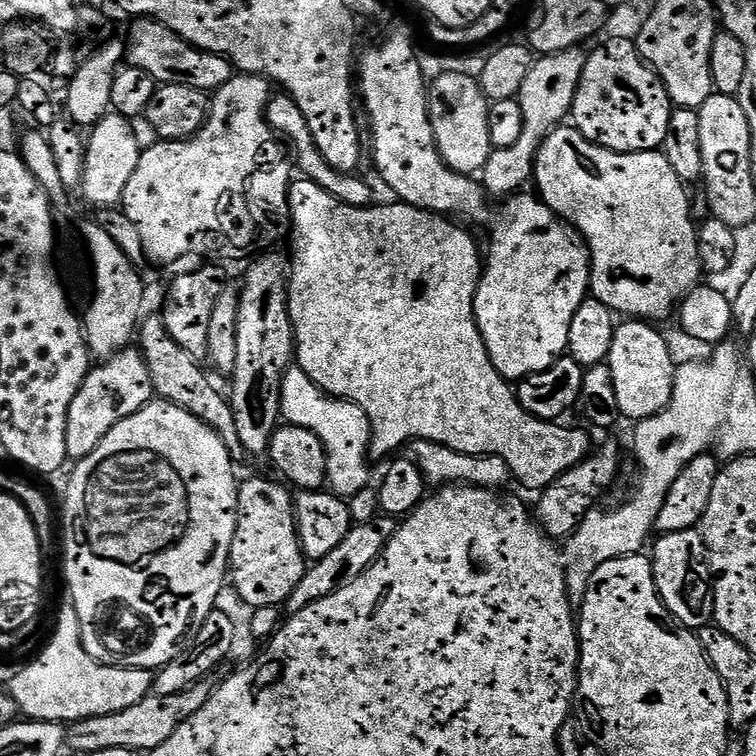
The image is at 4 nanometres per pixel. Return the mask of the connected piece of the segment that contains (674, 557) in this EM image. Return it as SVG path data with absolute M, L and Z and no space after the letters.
M696 528L681 532L665 532L656 545L651 545L650 559L654 582L662 602L672 611L674 619L679 620L685 628L699 630L713 623L712 611L712 569L708 566L708 551L704 538Z

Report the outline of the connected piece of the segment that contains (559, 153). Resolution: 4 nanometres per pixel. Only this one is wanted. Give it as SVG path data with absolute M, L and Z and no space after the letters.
M561 126L555 128L547 139L544 140L538 154L536 155L536 166L534 169L534 184L537 184L538 195L544 203L554 209L561 220L567 222L582 237L590 253L592 266L592 279L590 281L591 295L602 302L614 314L624 318L639 318L644 322L657 322L664 320L668 315L677 311L678 305L684 297L701 283L702 269L700 267L700 241L698 239L697 221L692 221L692 204L688 201L689 189L683 180L674 174L670 162L664 157L663 151L655 152L615 152L609 148L599 148L590 143L586 137L575 126Z

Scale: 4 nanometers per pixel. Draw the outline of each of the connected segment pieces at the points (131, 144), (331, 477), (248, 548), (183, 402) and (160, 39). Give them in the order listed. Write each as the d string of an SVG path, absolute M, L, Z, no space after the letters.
M110 112L93 127L85 149L84 173L81 182L82 193L87 200L107 208L119 205L124 199L126 185L137 169L141 149L136 140L132 121L117 112Z
M299 366L289 367L280 395L280 415L288 424L318 434L328 459L327 487L341 498L351 498L369 487L368 460L372 446L372 427L366 414L349 400L328 395Z
M256 476L239 485L234 542L228 556L230 584L236 587L237 594L252 610L283 605L294 586L302 582L306 567L296 529L293 493L279 479L276 480Z
M154 314L150 317L147 315L141 319L138 325L138 347L146 358L146 366L150 370L153 393L159 399L168 400L174 406L194 414L194 418L210 426L210 430L214 430L214 434L222 438L233 461L240 462L240 459L245 459L246 453L238 438L238 426L234 426L234 410L229 397L225 393L223 396L212 385L211 378L200 369L201 361L195 356L186 354L186 350L182 350L182 346L178 346L178 342L170 338L170 330L166 330L161 315Z
M136 18L131 21L132 33L126 37L126 60L131 67L146 70L156 79L157 85L177 84L194 86L198 90L212 94L217 88L226 86L234 75L234 65L225 56L213 52L203 52L193 44L188 44L174 30L156 20Z

